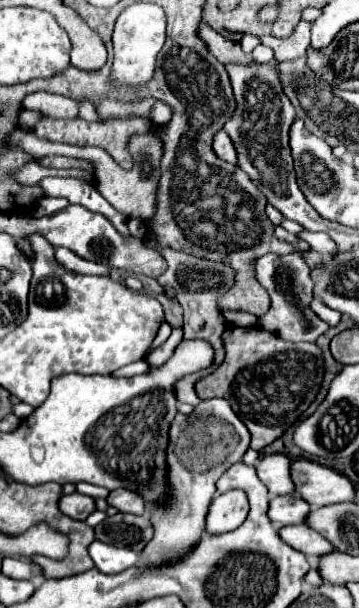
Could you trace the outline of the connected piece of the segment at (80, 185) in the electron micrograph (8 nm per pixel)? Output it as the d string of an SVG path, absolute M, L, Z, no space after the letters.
M45 178L39 182L39 186L45 190L47 196L61 196L67 198L71 204L79 204L85 206L87 210L99 212L103 214L121 236L129 238L129 230L127 230L127 216L121 214L119 210L115 210L97 190L93 184L79 180L79 178Z

